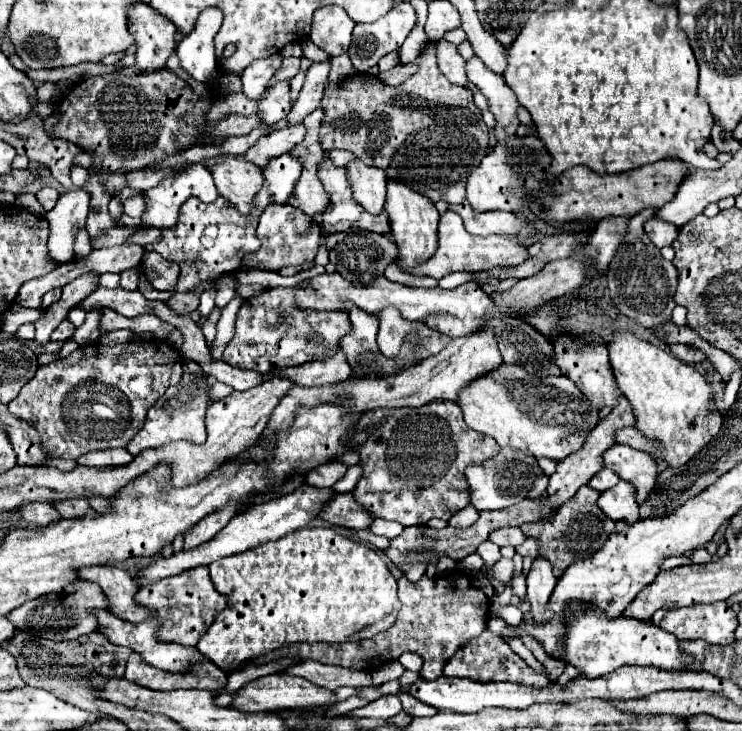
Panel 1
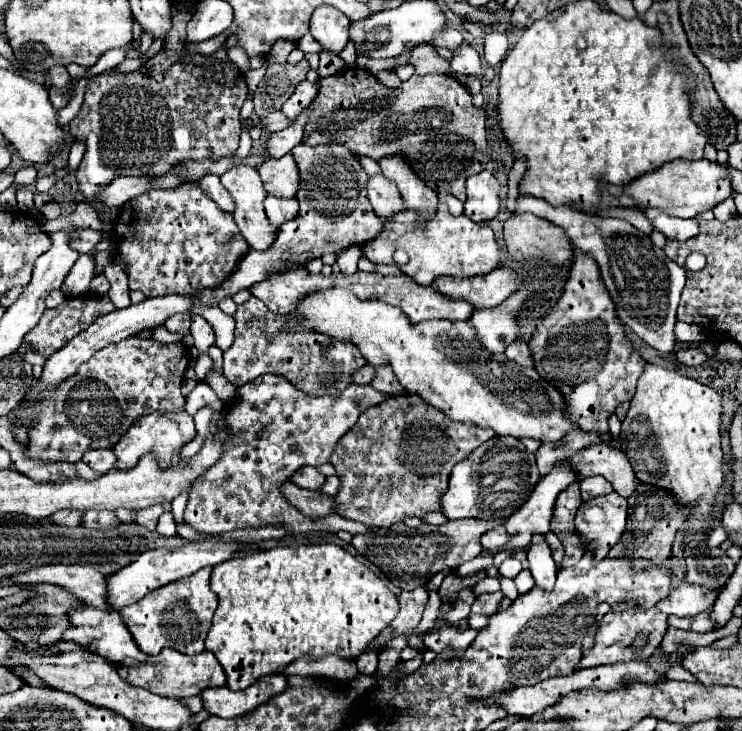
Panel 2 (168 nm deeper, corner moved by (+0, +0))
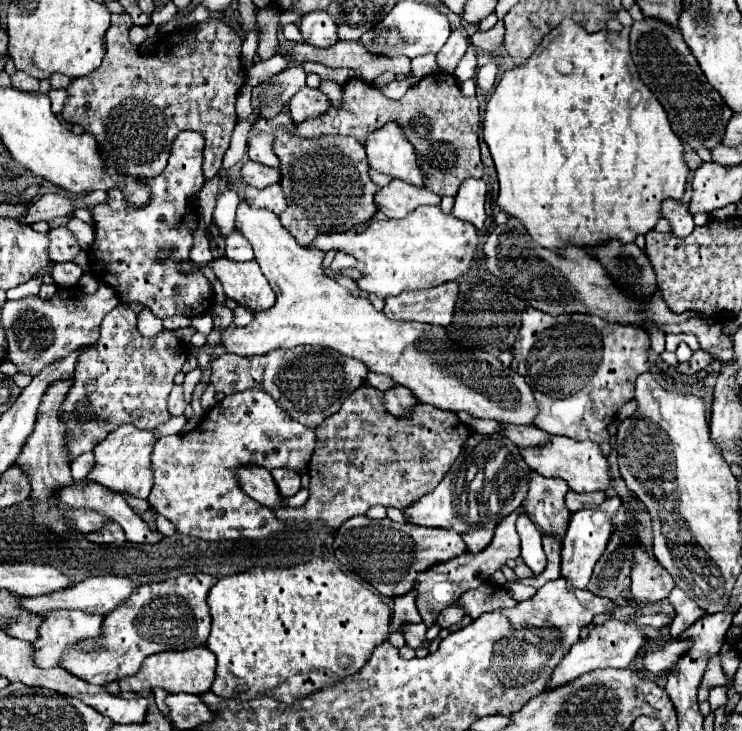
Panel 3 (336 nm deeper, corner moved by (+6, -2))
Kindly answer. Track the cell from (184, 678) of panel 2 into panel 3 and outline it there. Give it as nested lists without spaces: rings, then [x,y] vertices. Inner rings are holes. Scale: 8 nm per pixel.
[[[196,646],[188,650],[168,650],[160,654],[152,654],[144,660],[140,670],[134,676],[120,678],[120,688],[128,692],[140,692],[144,688],[166,688],[168,692],[188,692],[188,694],[202,694],[210,690],[216,670],[216,656],[206,646]]]

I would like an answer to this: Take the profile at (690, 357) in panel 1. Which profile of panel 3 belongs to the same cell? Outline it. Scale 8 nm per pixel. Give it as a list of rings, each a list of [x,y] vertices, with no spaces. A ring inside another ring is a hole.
[[[696,350],[696,352],[692,354],[692,358],[688,360],[686,374],[696,374],[696,372],[704,370],[712,360],[714,360],[714,358],[712,358],[708,352],[704,352],[704,350]]]

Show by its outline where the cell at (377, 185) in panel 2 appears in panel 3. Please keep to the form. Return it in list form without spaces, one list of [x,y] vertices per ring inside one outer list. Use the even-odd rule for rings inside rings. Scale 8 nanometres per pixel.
[[[392,180],[376,194],[376,206],[388,218],[404,218],[408,212],[422,204],[438,206],[440,196],[428,188],[416,188],[404,180]]]

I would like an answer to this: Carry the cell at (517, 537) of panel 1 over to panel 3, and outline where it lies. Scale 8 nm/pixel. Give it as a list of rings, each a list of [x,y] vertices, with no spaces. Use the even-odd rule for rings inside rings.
[[[472,530],[468,534],[462,534],[464,544],[470,552],[482,552],[492,542],[494,530]]]

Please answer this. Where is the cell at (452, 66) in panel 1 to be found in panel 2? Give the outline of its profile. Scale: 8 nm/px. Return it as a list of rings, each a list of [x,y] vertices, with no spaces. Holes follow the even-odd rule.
[[[422,44],[422,46],[416,46],[412,50],[412,58],[410,58],[410,64],[416,66],[416,74],[452,74],[450,70],[450,60],[442,58],[436,50],[436,46],[432,44]]]

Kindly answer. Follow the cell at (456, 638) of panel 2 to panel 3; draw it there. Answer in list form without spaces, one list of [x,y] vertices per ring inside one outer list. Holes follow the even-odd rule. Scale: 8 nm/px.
[[[408,622],[404,624],[404,638],[406,638],[408,646],[418,648],[424,642],[424,636],[426,636],[424,624],[408,624]]]

